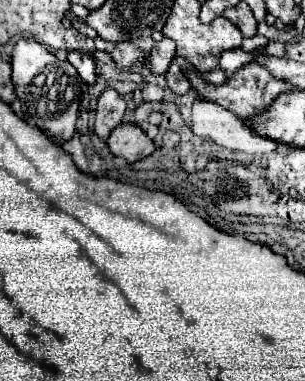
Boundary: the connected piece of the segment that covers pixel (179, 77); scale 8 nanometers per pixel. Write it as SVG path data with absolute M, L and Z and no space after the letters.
M176 56L176 58L170 62L170 68L168 68L168 72L166 72L166 80L168 80L168 86L170 86L172 92L182 92L184 86L190 84L189 80L186 80L184 72L182 72L184 64L186 64L186 60L180 58L180 56Z

